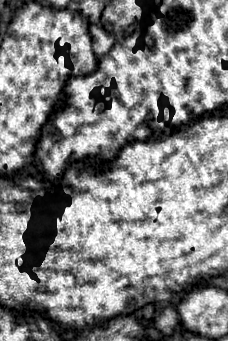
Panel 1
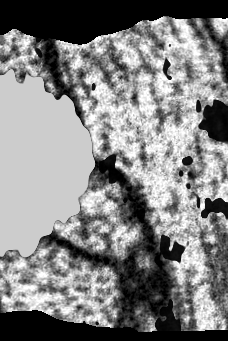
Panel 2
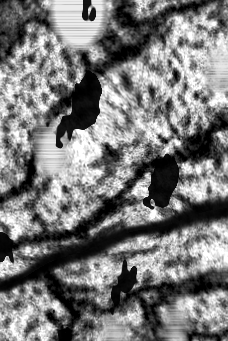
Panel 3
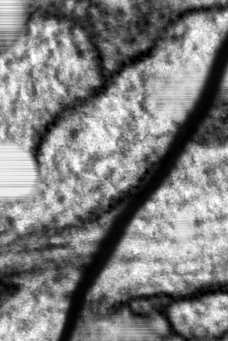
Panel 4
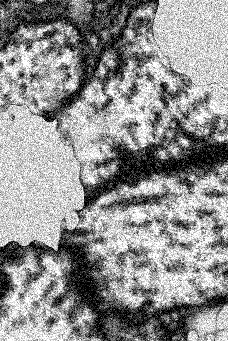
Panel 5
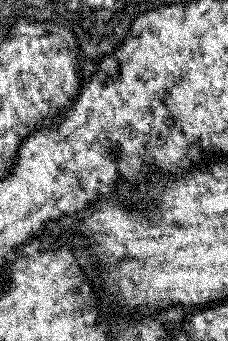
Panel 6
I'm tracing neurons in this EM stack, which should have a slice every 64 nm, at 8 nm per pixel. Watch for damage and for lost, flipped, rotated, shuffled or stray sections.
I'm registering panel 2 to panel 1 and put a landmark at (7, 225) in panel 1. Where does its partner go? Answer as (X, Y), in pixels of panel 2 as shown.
(165, 280)

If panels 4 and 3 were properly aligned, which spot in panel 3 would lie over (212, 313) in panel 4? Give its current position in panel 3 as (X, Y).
(213, 312)

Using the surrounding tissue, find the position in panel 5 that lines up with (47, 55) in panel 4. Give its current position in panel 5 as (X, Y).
(38, 55)

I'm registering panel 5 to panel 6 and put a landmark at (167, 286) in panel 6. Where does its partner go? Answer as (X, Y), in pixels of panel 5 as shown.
(170, 285)

